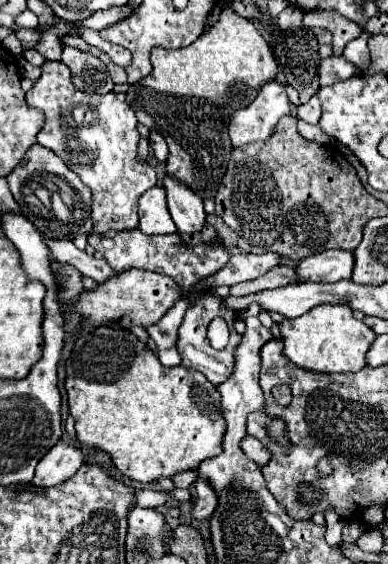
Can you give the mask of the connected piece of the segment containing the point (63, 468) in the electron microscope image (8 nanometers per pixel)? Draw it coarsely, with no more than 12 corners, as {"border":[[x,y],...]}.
{"border":[[55,443],[39,461],[33,485],[59,485],[85,461],[71,443]]}

